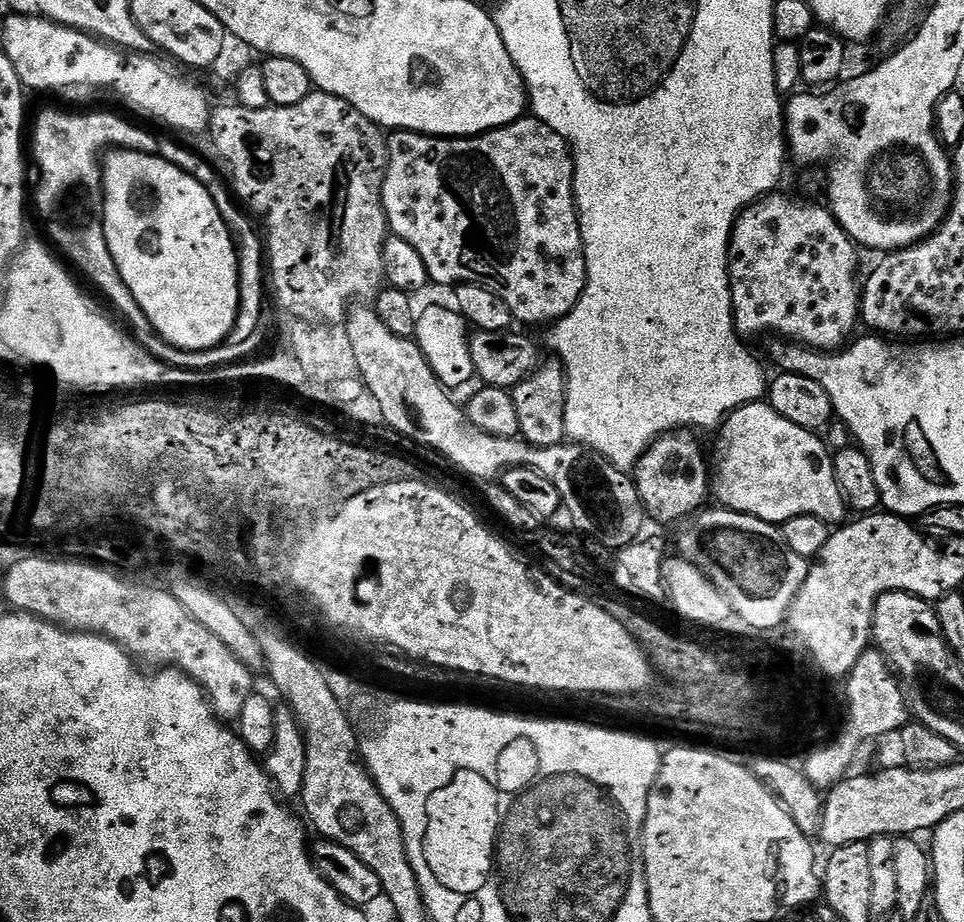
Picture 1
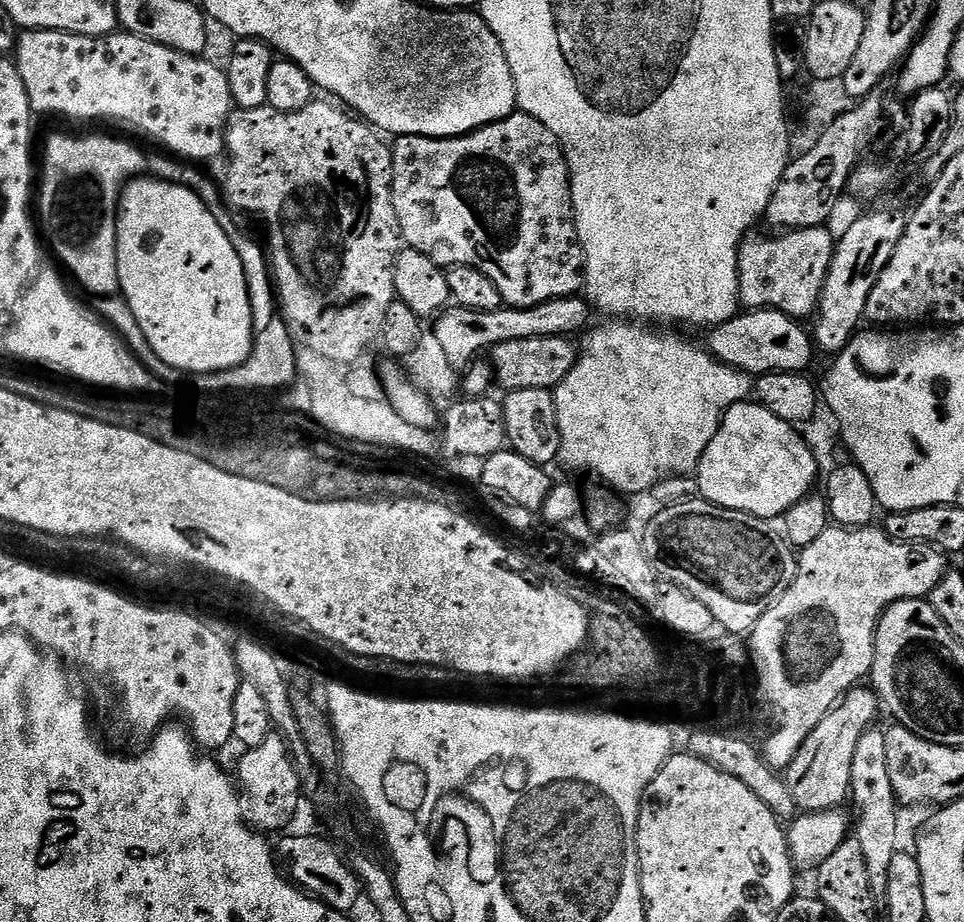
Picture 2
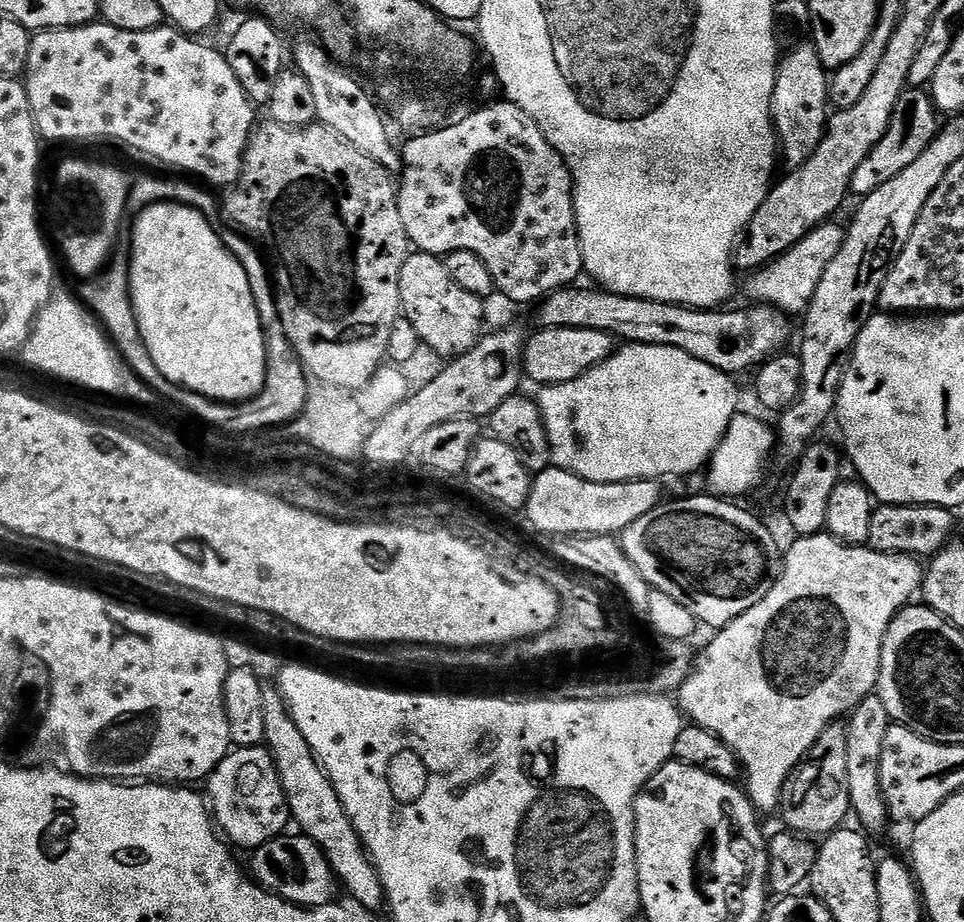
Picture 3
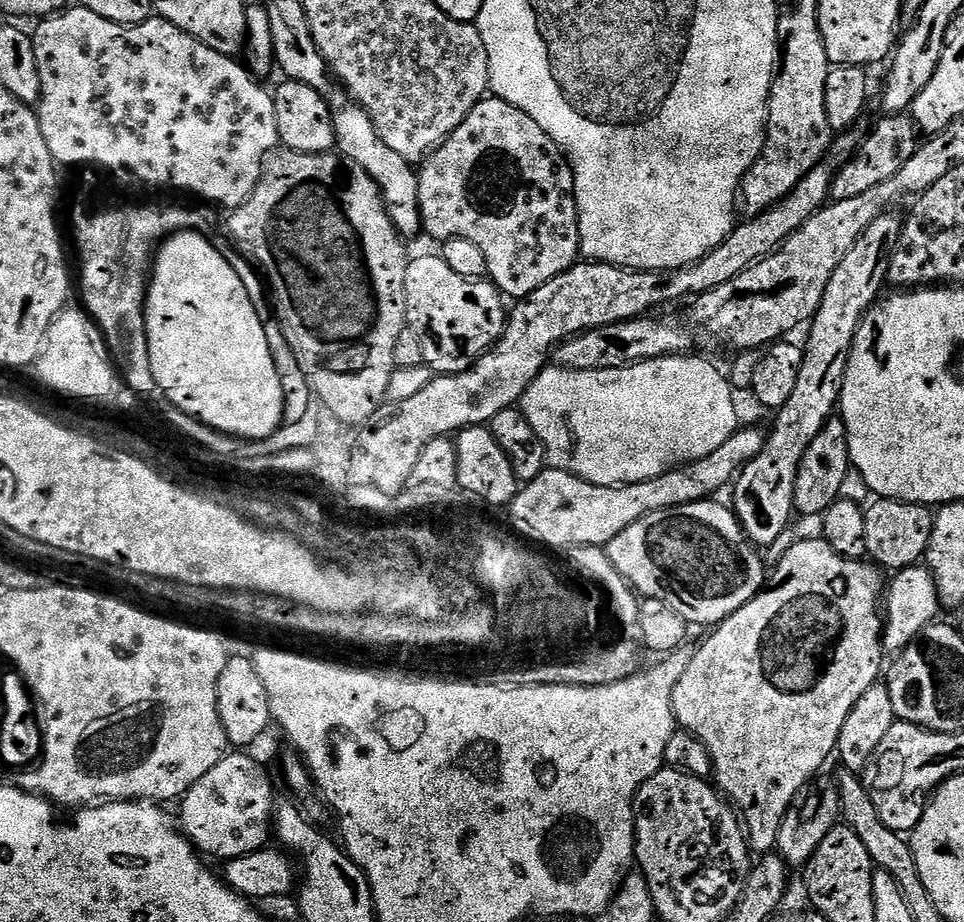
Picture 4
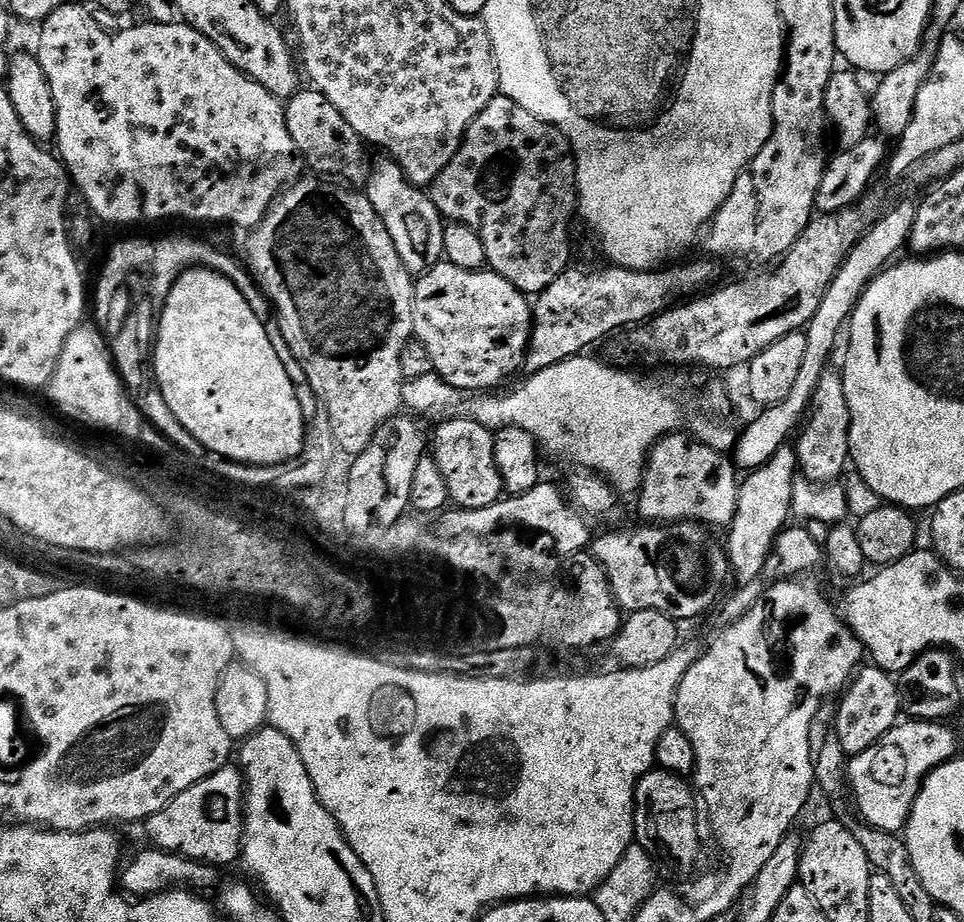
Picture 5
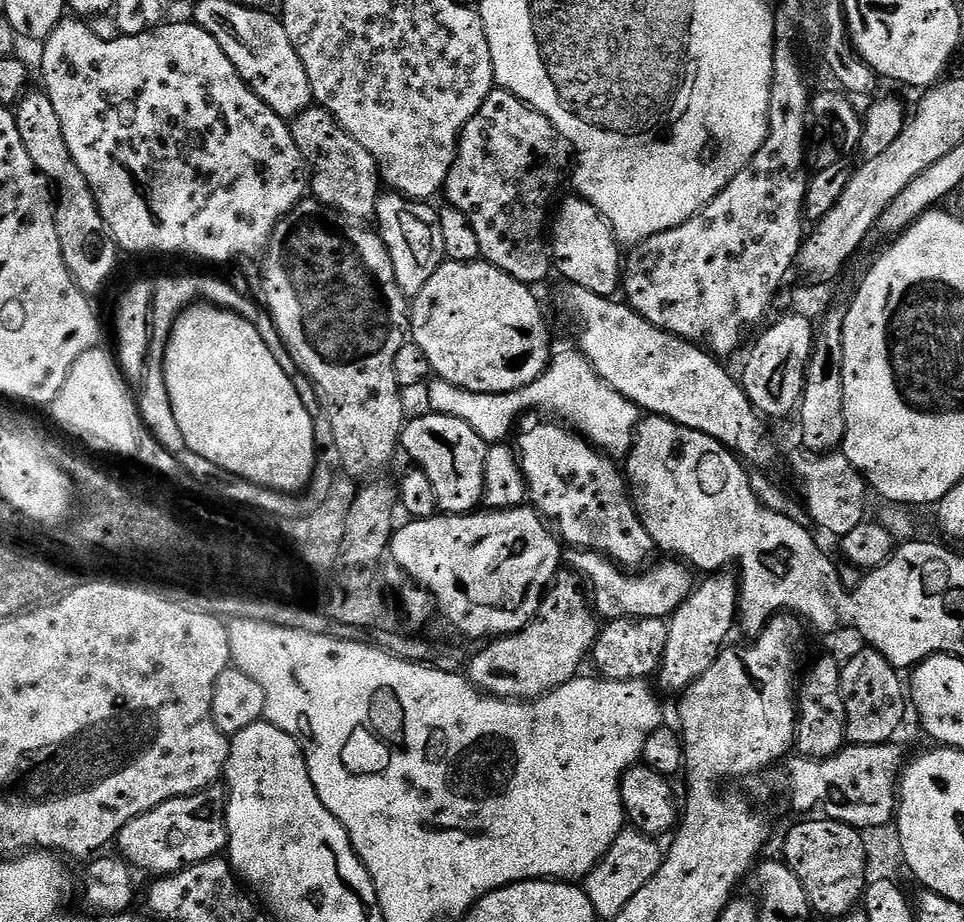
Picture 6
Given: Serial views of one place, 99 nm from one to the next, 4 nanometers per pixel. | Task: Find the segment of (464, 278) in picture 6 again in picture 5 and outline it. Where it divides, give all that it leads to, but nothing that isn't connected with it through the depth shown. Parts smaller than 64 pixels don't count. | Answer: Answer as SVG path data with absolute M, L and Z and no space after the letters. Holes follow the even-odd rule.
M441 262L429 272L423 273L415 281L412 313L412 330L415 339L426 346L430 362L434 362L434 372L447 384L460 389L465 394L480 394L485 390L496 390L503 380L512 376L515 368L521 367L530 347L532 334L532 309L529 297L514 287L506 278L491 270L471 272L458 266Z

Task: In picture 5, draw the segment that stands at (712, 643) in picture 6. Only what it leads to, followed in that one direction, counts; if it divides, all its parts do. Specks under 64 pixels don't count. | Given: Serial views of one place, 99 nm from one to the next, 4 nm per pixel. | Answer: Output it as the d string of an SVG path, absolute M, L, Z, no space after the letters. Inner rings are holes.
M785 446L765 465L749 471L739 481L736 489L736 513L726 532L726 551L731 575L735 579L737 576L740 584L749 584L751 580L760 580L765 575L768 557L772 554L776 540L793 519L792 495L797 479L796 449Z

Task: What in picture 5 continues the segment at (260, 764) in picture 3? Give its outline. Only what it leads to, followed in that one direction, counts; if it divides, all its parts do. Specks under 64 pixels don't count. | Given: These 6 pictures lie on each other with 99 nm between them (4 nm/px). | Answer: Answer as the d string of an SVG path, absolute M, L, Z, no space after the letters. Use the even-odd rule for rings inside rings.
M229 766L210 774L202 782L182 790L158 814L148 817L146 827L153 845L164 852L176 852L191 860L205 860L207 864L225 866L241 859L244 846L244 806L246 789L244 773Z

